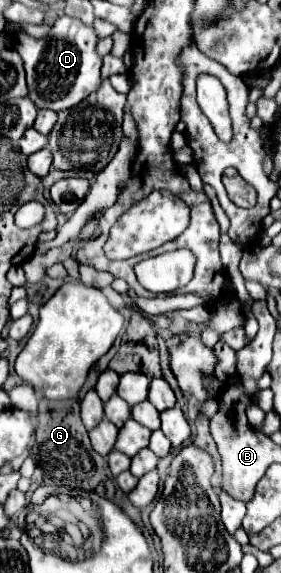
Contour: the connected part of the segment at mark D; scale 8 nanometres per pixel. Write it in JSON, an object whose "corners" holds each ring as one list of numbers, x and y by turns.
{"corners":[[60,17,48,37,34,39,26,33,16,35,16,51,24,59,28,97,38,109,66,111,84,101,92,91,100,87,100,67,102,59,96,55,96,31,84,25,80,19]]}

